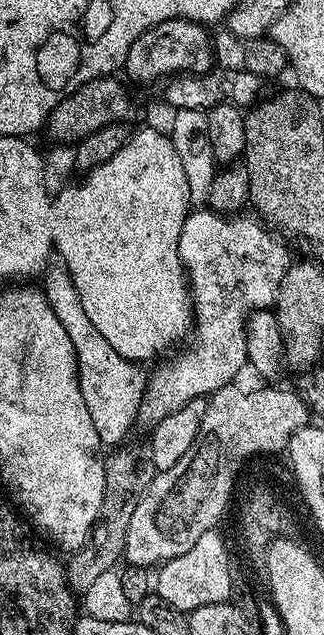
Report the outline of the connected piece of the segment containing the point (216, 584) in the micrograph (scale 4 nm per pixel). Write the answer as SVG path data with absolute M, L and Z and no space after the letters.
M219 530L201 534L190 550L185 550L181 558L173 558L158 565L153 576L154 595L165 598L169 606L190 614L199 606L213 606L217 602L228 602L231 596L231 558L227 554L227 544Z

